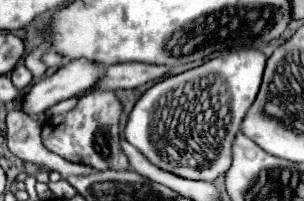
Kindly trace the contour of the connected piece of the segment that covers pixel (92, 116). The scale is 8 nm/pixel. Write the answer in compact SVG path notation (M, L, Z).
M86 92L78 98L78 104L70 112L46 120L42 128L42 142L54 154L70 162L86 164L96 170L126 170L128 160L118 146L120 114L122 114L122 106L116 100L114 92Z

